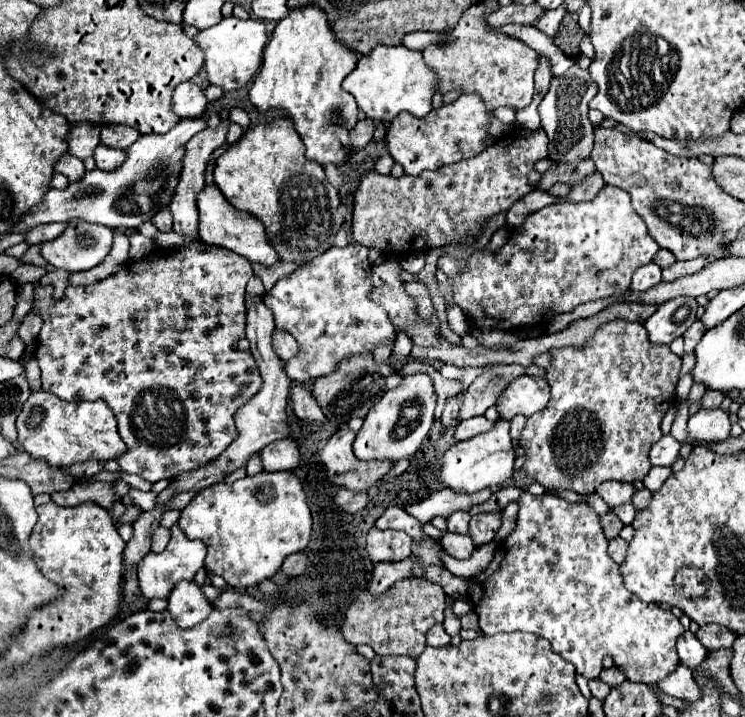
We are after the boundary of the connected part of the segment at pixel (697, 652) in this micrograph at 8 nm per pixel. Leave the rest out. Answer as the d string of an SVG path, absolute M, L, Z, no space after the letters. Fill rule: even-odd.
M685 631L685 633L679 637L679 641L677 641L677 651L679 651L681 665L689 667L695 679L701 677L701 675L705 675L705 673L699 671L699 667L701 667L701 663L705 661L705 657L707 657L709 651L699 643L699 639L697 639L691 631Z

